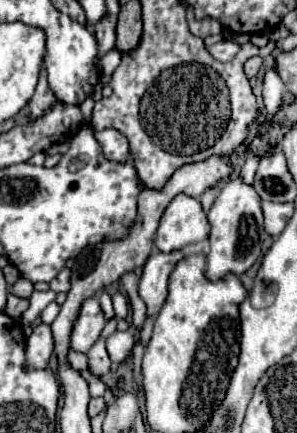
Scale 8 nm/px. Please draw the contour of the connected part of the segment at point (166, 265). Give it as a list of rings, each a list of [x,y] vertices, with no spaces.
[[[174,250],[170,254],[152,254],[144,264],[144,272],[140,276],[140,298],[148,306],[148,316],[156,316],[162,308],[168,294],[168,278],[174,266],[184,258],[182,250]]]

